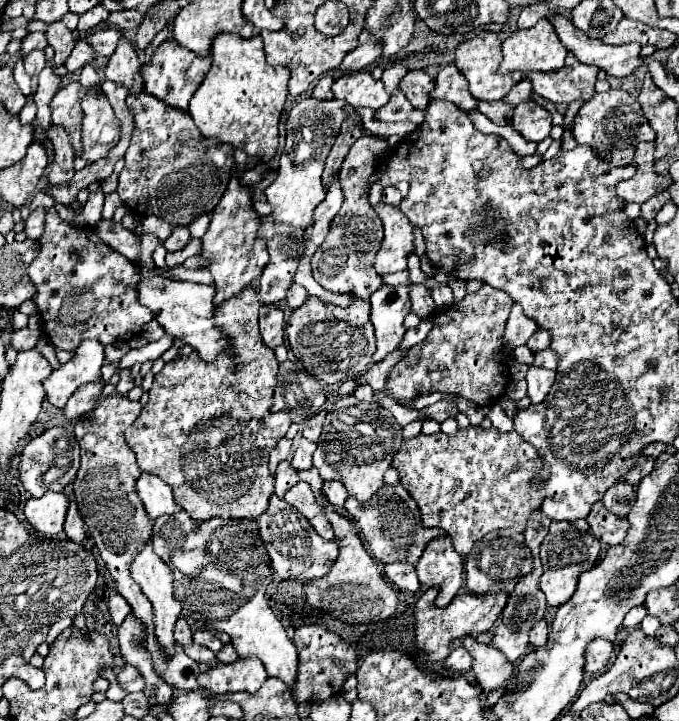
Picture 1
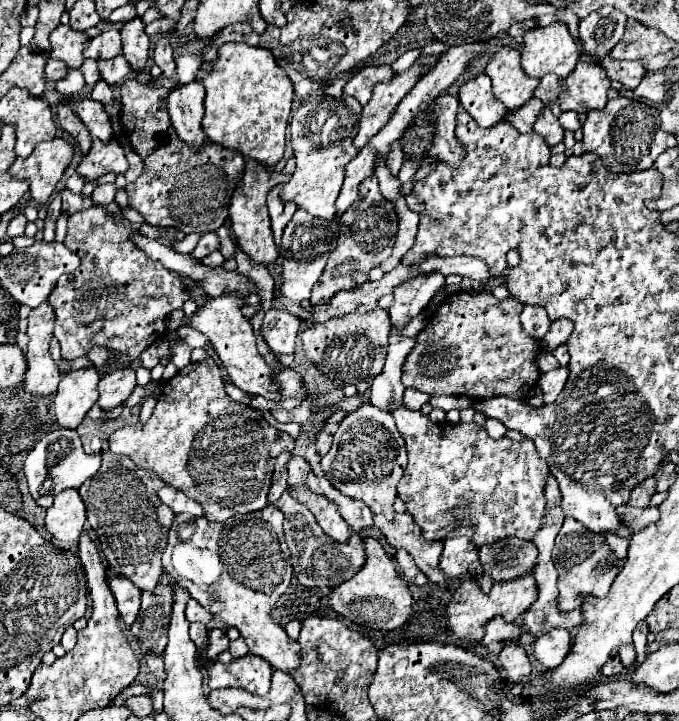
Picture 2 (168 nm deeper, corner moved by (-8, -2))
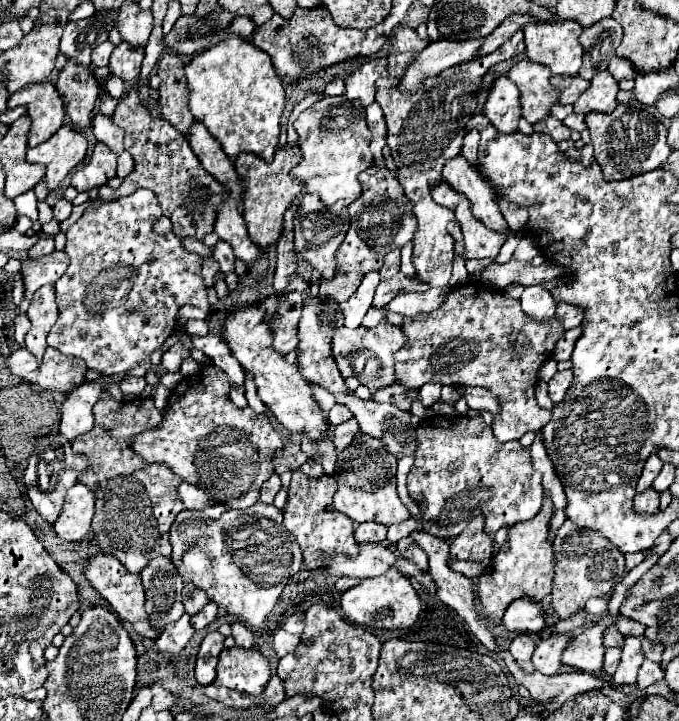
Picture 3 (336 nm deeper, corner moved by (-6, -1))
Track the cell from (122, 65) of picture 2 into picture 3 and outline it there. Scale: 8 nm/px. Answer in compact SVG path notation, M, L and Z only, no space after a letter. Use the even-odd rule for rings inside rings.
M121 42L111 54L109 68L115 76L123 78L123 82L131 82L139 76L141 62L143 62L143 46L133 48L127 46L127 42Z

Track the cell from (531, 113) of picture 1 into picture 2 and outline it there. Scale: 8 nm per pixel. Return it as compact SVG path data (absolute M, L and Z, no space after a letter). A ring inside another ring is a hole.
M545 107L545 109L539 113L539 117L537 117L535 125L533 125L533 131L539 133L549 147L561 143L561 141L563 141L563 133L565 133L565 131L561 129L557 117L551 113L549 107Z

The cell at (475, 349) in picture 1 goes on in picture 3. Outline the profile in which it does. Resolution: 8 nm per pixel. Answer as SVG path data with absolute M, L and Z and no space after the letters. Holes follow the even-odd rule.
M471 282L459 288L453 288L443 304L437 310L421 312L417 316L407 316L401 324L401 330L409 338L407 346L395 354L395 374L401 384L407 388L421 388L427 382L437 384L455 384L455 386L481 386L491 390L495 398L499 398L501 412L495 414L491 423L493 436L499 442L519 440L527 432L541 430L549 420L551 412L537 406L535 400L535 384L539 366L551 358L555 342L563 336L565 328L561 326L561 318L553 316L547 322L535 322L523 314L519 300L507 298L503 292L495 290L489 284Z

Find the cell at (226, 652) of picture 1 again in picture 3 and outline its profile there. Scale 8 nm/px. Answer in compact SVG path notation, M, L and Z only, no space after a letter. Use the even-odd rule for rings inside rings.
M231 622L231 630L233 630L233 638L235 638L237 646L243 646L243 648L251 648L253 646L253 632L245 624Z

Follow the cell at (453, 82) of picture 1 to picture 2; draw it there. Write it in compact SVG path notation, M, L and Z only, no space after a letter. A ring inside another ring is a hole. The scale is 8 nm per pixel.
M477 75L475 79L459 87L459 103L481 127L491 127L499 123L507 109L493 97L491 79L487 75Z

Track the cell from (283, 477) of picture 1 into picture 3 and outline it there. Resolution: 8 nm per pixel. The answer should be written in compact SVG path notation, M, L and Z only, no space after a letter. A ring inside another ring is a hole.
M287 444L273 456L273 468L277 474L283 474L287 470L291 472L299 470L299 466L305 462L307 462L307 456L301 452L297 444Z

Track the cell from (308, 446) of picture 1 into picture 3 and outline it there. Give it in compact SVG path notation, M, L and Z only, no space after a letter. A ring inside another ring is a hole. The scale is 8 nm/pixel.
M355 418L339 424L335 428L335 434L333 434L333 444L335 444L337 452L343 452L353 442L353 438L357 436L357 432L359 432L359 424L357 424Z

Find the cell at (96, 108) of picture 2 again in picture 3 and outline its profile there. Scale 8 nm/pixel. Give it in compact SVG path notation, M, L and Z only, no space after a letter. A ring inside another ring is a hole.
M97 114L93 118L93 134L99 142L107 144L115 154L121 154L125 150L123 148L123 130L119 126L115 126L109 116Z

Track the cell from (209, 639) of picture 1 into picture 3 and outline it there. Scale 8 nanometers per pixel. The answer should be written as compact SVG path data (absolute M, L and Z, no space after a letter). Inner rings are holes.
M209 632L203 642L201 650L197 654L197 666L195 666L195 678L199 684L209 686L215 680L217 674L217 662L219 662L219 652L223 650L223 636L219 632Z

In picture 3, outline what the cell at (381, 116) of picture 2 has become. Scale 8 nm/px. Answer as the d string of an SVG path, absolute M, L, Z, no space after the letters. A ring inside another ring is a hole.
M471 38L463 42L449 42L449 40L437 40L429 44L415 62L407 68L407 72L401 78L399 88L405 92L415 92L423 84L427 76L435 76L443 72L445 68L457 66L461 62L473 60L475 54L479 54L479 46L483 46L483 38Z

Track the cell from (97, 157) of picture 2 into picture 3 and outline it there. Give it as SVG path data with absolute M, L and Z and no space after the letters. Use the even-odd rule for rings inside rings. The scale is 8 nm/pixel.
M97 142L91 160L83 164L79 172L73 174L71 186L77 192L89 192L91 188L101 188L103 184L107 184L109 178L115 176L115 168L117 168L117 154L111 154L107 146Z

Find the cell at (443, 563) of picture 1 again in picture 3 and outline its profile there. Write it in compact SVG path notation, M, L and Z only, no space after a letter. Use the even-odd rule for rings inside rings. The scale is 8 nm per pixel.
M479 514L451 544L451 558L491 564L493 556L495 556L495 542L485 532L485 518L483 514Z

